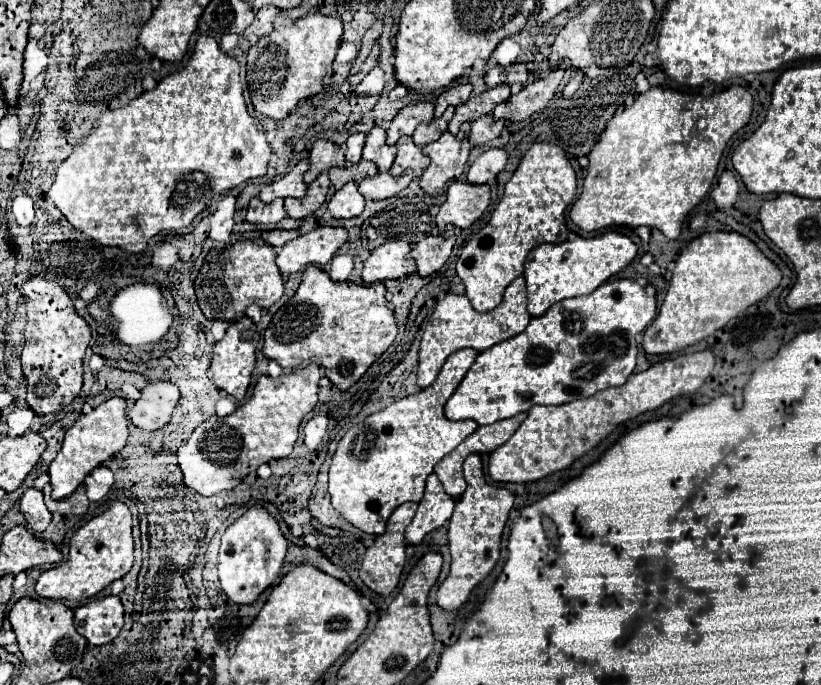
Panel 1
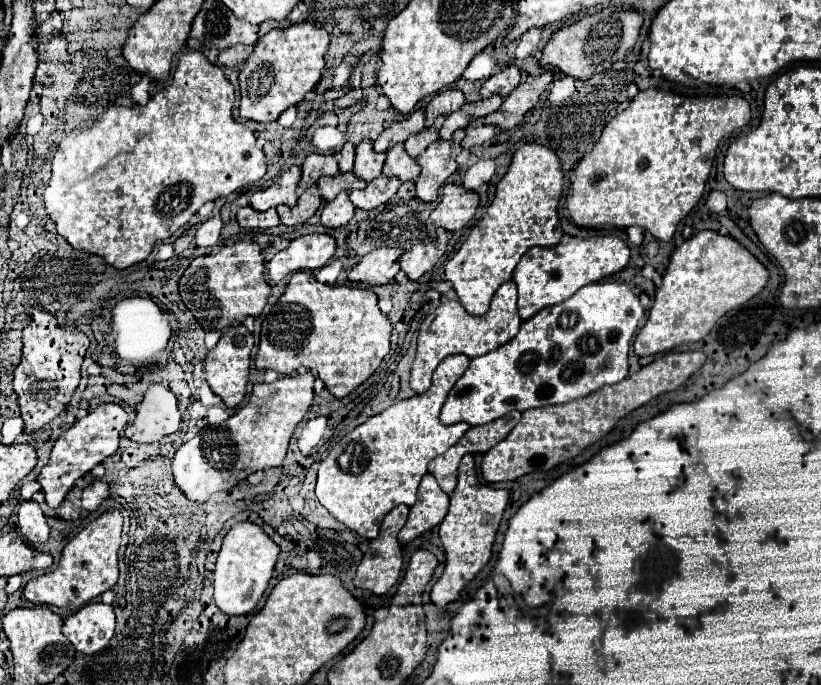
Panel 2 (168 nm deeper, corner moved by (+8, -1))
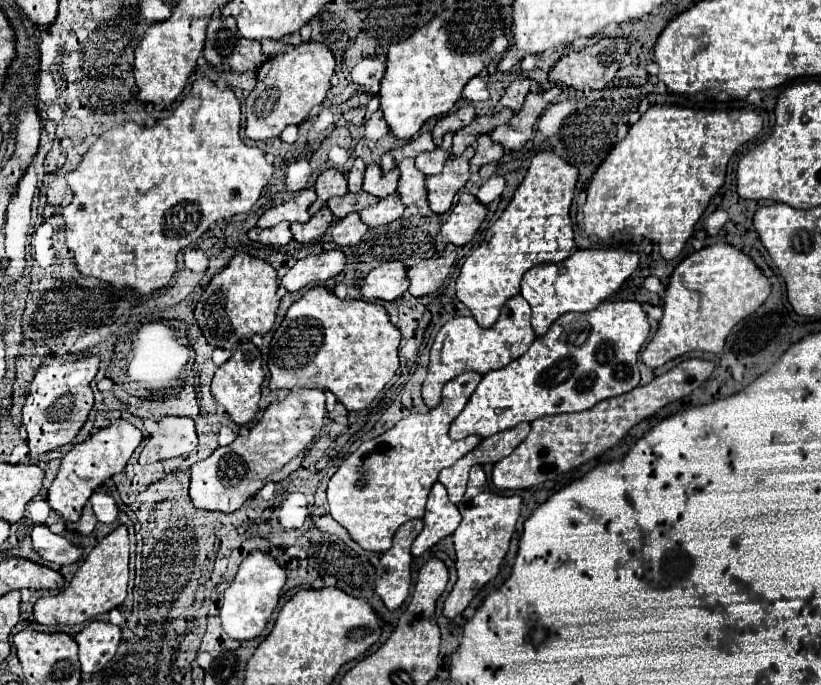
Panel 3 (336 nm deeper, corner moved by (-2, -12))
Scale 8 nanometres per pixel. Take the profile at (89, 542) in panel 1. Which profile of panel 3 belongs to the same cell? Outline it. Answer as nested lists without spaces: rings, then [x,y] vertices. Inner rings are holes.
[[[118,526],[112,534],[108,534],[82,562],[80,570],[74,574],[68,588],[64,588],[56,596],[44,596],[34,604],[34,618],[38,624],[56,628],[56,626],[76,626],[92,620],[112,608],[118,608],[126,598],[128,584],[128,530],[126,526]]]

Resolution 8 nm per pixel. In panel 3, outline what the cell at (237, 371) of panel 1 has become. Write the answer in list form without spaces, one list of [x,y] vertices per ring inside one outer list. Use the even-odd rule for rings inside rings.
[[[244,342],[244,344],[238,344],[234,348],[232,358],[216,370],[216,374],[212,378],[212,396],[226,410],[226,414],[232,418],[232,422],[248,424],[254,420],[254,416],[258,412],[262,382],[264,382],[264,372],[262,372],[260,350],[252,342]]]

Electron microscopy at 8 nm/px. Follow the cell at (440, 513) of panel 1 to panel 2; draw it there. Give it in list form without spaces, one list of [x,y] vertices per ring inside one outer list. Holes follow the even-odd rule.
[[[426,473],[418,487],[418,501],[414,507],[410,507],[408,521],[404,529],[398,533],[400,543],[410,543],[424,531],[436,527],[442,523],[444,515],[448,513],[448,495],[438,487],[436,479]]]

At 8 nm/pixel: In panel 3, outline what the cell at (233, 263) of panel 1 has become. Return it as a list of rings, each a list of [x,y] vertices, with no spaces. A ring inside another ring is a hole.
[[[236,252],[230,264],[212,278],[210,286],[196,304],[194,316],[208,344],[232,350],[236,344],[246,342],[256,334],[266,334],[276,320],[276,310],[280,304],[276,292],[276,270],[260,258],[252,258],[246,252]]]

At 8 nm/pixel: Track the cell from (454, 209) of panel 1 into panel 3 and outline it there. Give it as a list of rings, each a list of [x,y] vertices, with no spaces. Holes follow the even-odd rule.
[[[460,194],[450,218],[442,224],[440,234],[454,246],[464,246],[474,238],[484,218],[486,206],[480,204],[472,194]]]

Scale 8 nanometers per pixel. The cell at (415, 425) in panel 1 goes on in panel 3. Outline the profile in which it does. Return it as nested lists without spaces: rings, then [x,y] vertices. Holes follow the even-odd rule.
[[[464,372],[450,380],[444,390],[442,390],[442,402],[432,408],[428,414],[410,414],[408,418],[400,420],[392,430],[362,442],[360,448],[350,454],[344,464],[338,468],[338,472],[330,478],[328,482],[328,506],[330,506],[330,516],[342,524],[348,534],[352,536],[354,542],[358,542],[364,550],[370,552],[386,552],[392,546],[392,536],[400,528],[402,522],[408,522],[412,518],[424,518],[424,508],[426,508],[426,498],[430,494],[430,488],[438,480],[438,474],[442,468],[452,466],[456,460],[460,460],[464,454],[468,454],[478,442],[478,436],[468,436],[460,442],[452,440],[448,436],[448,428],[452,420],[464,410],[468,398],[476,390],[478,382],[482,376],[478,372]]]

